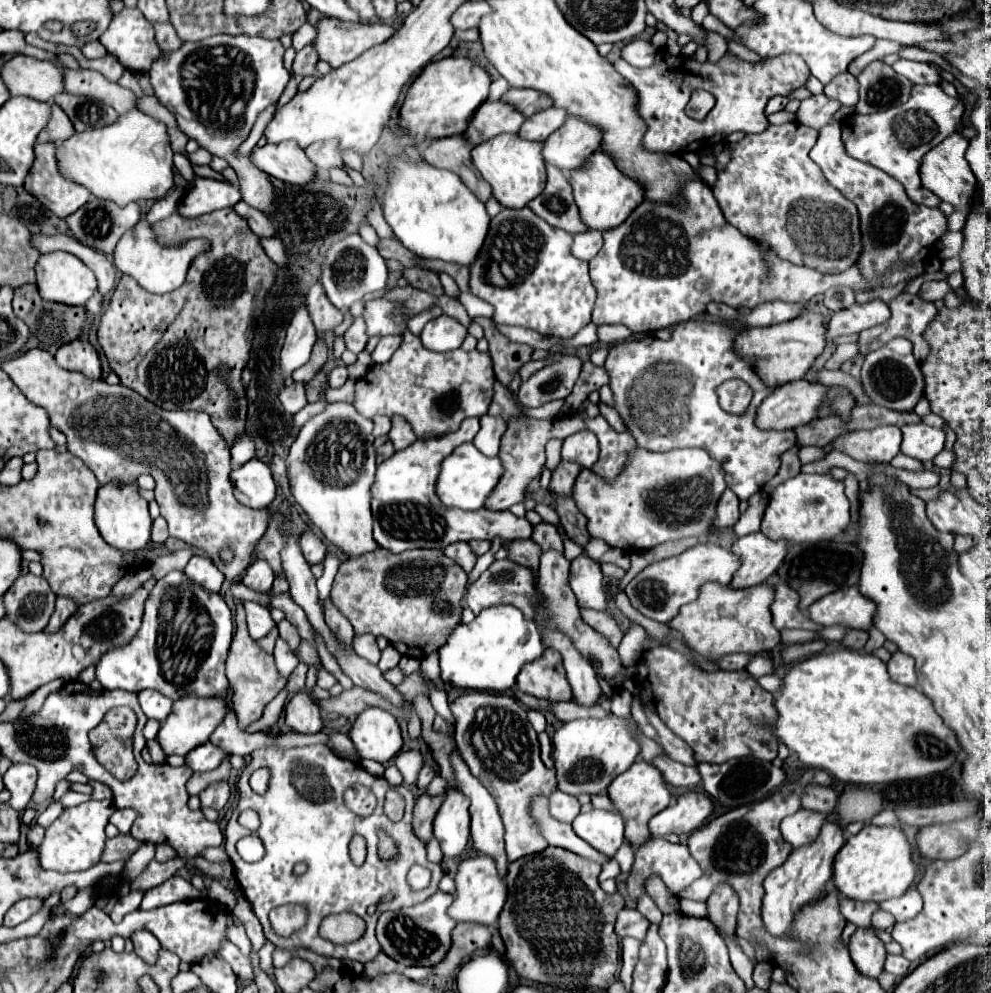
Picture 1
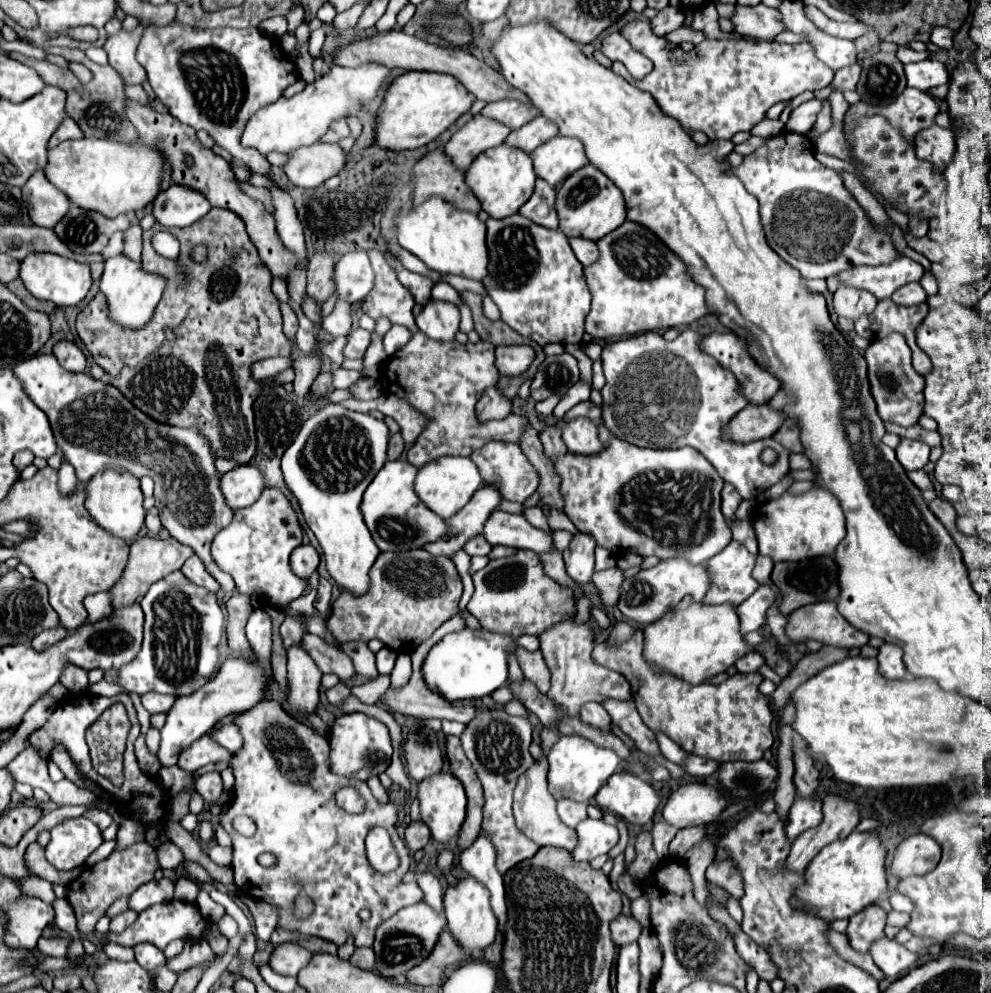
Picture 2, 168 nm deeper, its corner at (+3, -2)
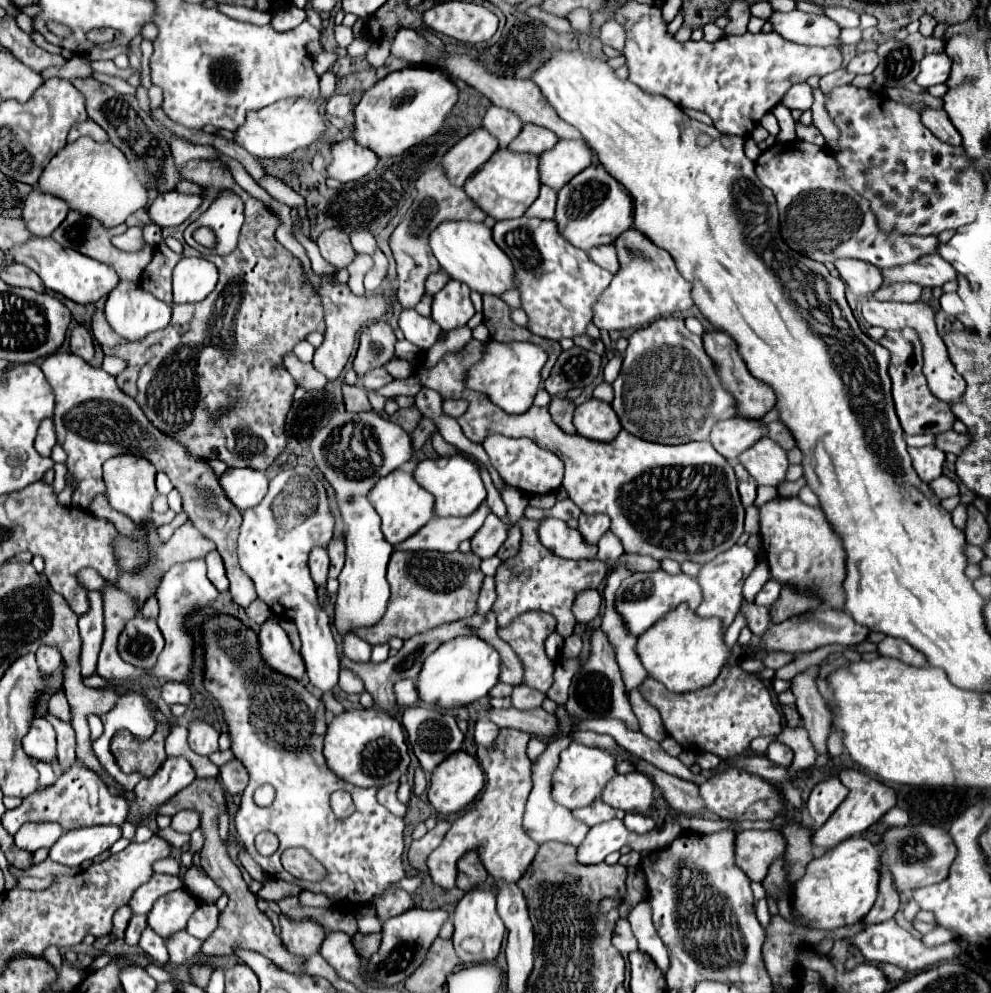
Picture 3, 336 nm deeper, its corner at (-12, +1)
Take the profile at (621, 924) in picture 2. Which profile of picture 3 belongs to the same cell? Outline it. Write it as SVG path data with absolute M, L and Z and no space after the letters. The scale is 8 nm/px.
M619 918L617 920L615 934L613 934L613 944L623 954L629 954L629 952L637 950L637 938L633 936L633 930L631 930L631 924L629 924L627 918Z

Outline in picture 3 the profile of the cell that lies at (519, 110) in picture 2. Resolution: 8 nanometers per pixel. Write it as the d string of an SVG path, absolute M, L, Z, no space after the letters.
M491 106L483 118L483 126L499 140L499 148L505 148L523 128L523 120L507 108Z

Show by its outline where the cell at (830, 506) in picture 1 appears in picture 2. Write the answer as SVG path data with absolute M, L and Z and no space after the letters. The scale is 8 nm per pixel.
M812 487L804 495L784 493L774 501L766 501L754 515L754 531L758 539L758 553L772 557L772 561L828 557L846 535L844 513L838 499L832 499L832 495L820 487Z

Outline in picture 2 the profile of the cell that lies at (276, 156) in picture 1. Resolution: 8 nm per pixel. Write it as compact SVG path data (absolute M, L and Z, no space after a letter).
M314 143L290 153L284 171L298 187L318 187L346 169L348 155L338 143Z

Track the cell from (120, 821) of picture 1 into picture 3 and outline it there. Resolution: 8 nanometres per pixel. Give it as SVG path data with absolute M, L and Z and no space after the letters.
M75 764L71 770L63 772L55 780L55 784L51 784L49 788L33 792L31 796L23 798L21 806L7 810L1 816L1 824L9 834L15 834L27 822L59 822L63 826L63 830L67 832L73 828L93 826L93 824L117 824L117 826L121 826L127 818L127 812L129 812L129 804L125 798L115 796L95 772Z

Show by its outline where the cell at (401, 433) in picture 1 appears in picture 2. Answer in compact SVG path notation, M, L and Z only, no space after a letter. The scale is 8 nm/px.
M384 393L373 401L361 401L357 399L347 399L340 403L343 407L360 412L370 413L370 411L378 410L388 417L392 417L402 431L402 437L406 441L406 445L412 445L416 441L416 437L426 429L428 425L428 417L422 415L418 409L414 411L406 399L400 399L392 393Z

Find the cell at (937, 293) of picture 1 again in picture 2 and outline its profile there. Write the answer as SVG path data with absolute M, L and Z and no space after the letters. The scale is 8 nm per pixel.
M908 283L906 287L900 287L894 295L892 301L898 305L918 305L926 301L926 293L920 287L920 283Z

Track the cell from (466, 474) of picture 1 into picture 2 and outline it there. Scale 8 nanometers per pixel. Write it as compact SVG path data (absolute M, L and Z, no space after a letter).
M440 457L418 469L418 475L414 481L414 491L428 509L432 509L436 515L448 519L470 501L470 497L474 495L474 491L480 485L482 485L482 477L478 473L478 467L468 457Z

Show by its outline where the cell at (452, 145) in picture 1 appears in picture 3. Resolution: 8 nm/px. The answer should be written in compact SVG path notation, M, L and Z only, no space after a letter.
M443 166L423 172L423 176L419 176L419 180L417 180L417 190L419 190L417 200L411 204L411 208L407 210L407 214L403 216L401 224L395 228L395 232L391 234L391 240L389 240L395 262L397 262L397 280L399 280L397 300L399 300L401 310L409 310L421 300L421 296L425 294L423 284L425 284L427 276L431 272L437 272L435 256L427 246L429 232L445 220L481 222L487 216L483 210L479 210L479 206L475 206L475 202L465 194L463 188L455 188L451 182L447 182L447 174L445 174Z

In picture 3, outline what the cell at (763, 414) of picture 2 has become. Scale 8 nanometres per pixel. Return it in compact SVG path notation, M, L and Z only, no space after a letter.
M735 416L715 424L711 430L711 444L721 456L735 460L743 450L751 448L763 436L767 436L767 426L761 424L761 420Z

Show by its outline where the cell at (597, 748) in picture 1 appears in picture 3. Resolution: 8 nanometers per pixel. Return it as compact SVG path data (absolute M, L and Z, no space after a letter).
M571 742L569 748L561 752L559 766L553 774L553 798L569 810L583 808L601 796L603 788L615 774L617 774L617 760L611 752L603 748L591 748L579 742Z

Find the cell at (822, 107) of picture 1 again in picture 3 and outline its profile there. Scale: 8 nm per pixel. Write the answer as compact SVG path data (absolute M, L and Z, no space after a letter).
M795 84L787 96L783 96L781 104L785 104L789 110L811 110L813 106L813 92L811 92L811 86L809 84Z

